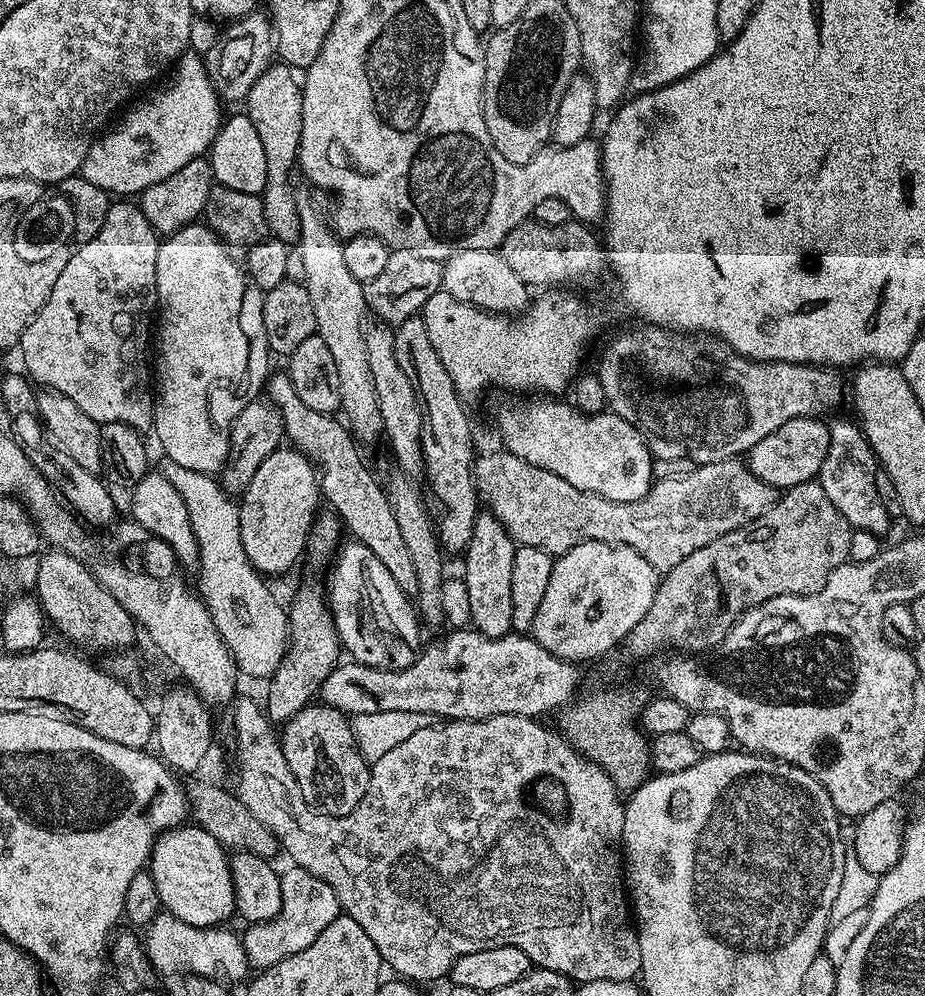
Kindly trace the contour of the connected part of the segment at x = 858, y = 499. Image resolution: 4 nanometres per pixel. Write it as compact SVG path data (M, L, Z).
M836 420L828 424L830 450L826 452L826 462L822 462L818 482L822 490L826 490L826 498L830 498L834 506L838 506L838 514L846 518L851 528L883 537L884 531L890 525L890 519L881 499L878 498L875 486L875 474L878 471L876 454L859 423L849 420Z

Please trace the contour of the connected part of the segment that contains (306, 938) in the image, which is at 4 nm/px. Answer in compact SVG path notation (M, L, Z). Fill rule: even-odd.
M288 866L280 872L282 886L282 910L273 920L261 924L249 924L242 932L244 949L249 965L253 969L263 970L274 966L274 962L282 962L282 958L290 958L290 954L298 954L298 950L306 950L334 918L341 915L342 909L334 890L322 882L322 878L314 878L306 870L295 866Z

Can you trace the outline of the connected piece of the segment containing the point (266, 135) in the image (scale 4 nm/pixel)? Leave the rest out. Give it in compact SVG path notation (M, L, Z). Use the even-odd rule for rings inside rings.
M282 62L269 65L259 76L244 101L244 112L254 124L265 147L266 186L261 192L263 213L269 233L286 245L295 245L301 234L299 201L292 192L292 170L295 171L300 151L303 89L294 78L293 69Z

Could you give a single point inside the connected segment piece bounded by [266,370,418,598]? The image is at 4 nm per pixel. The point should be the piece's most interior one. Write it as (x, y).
(346, 484)

